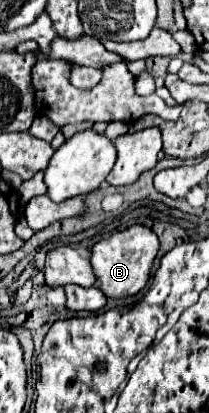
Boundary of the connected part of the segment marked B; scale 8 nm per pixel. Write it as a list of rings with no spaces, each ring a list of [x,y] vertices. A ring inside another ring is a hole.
[[[135,224],[123,232],[115,232],[107,240],[99,240],[93,246],[93,254],[89,258],[93,272],[97,276],[99,290],[107,298],[125,298],[125,296],[133,296],[139,290],[143,290],[149,280],[157,250],[159,250],[159,240],[157,240],[155,232],[151,232],[151,228],[145,228],[139,224]]]

